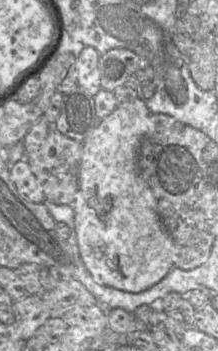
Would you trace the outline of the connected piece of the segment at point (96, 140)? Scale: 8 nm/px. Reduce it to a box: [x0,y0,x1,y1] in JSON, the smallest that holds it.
[73,98,174,293]

